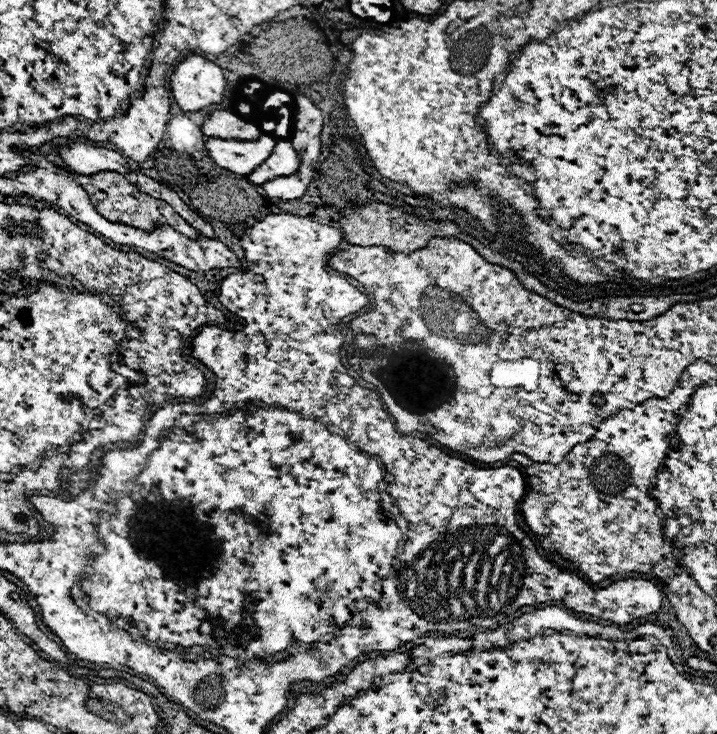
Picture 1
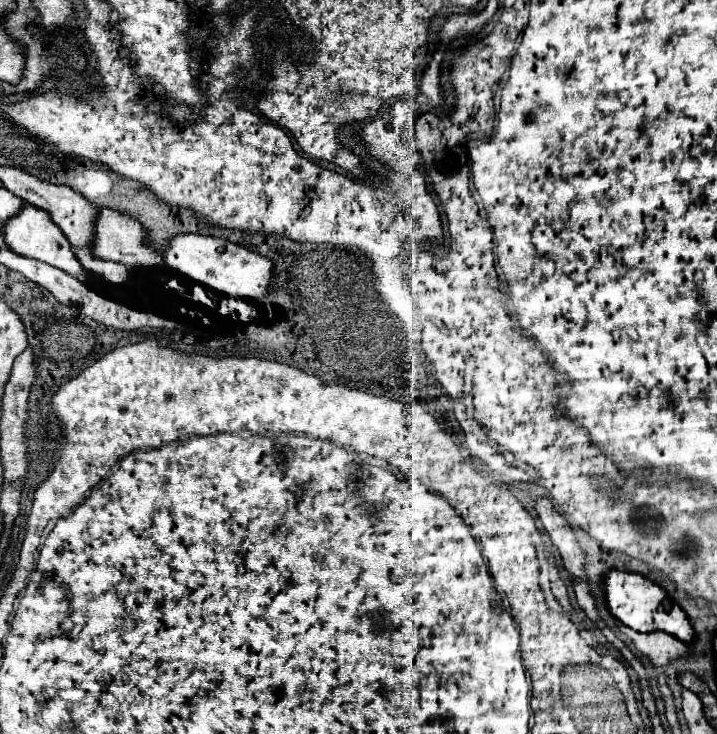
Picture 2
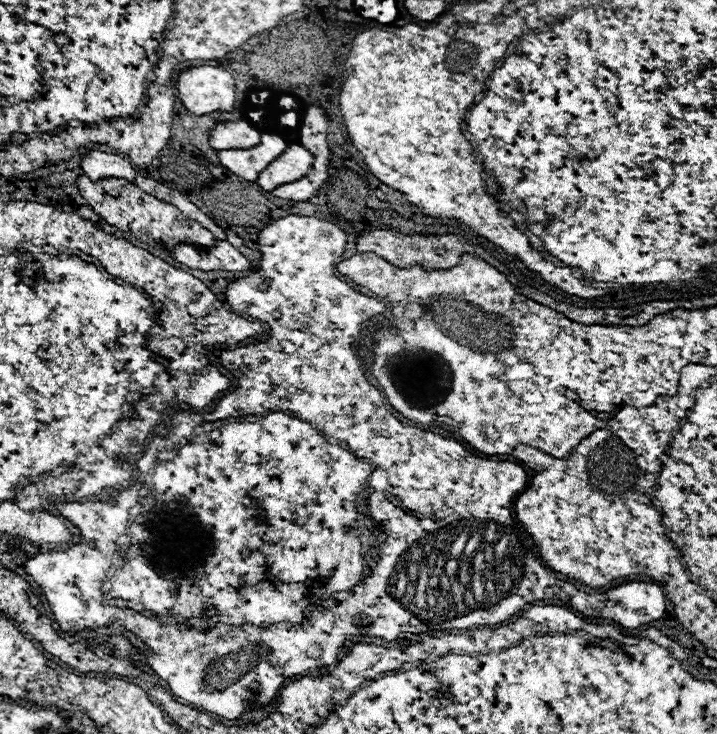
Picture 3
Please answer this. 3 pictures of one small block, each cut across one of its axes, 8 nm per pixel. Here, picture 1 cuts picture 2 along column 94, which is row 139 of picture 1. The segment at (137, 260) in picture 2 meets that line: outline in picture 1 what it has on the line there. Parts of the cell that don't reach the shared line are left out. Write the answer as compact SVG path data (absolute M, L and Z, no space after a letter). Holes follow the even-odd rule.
M228 110L212 112L202 124L202 132L208 138L222 138L222 140L258 140L262 134L258 126L244 122L242 118L238 118Z

